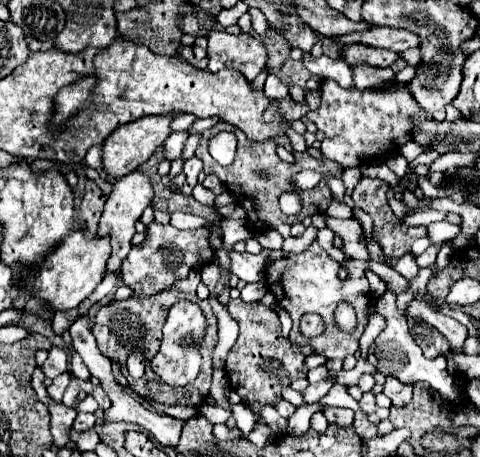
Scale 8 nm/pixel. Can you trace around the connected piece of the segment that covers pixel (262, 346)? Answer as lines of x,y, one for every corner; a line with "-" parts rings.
241,298
229,300
229,312
239,322
239,338
229,350
225,360
225,372
229,376
231,388
241,396
241,404
253,410
257,422
265,422
259,414
263,406
277,406
281,402
281,390
287,388
293,380
305,378
307,368
303,356
291,348
291,344
281,336
279,316
263,306
261,302
247,304

